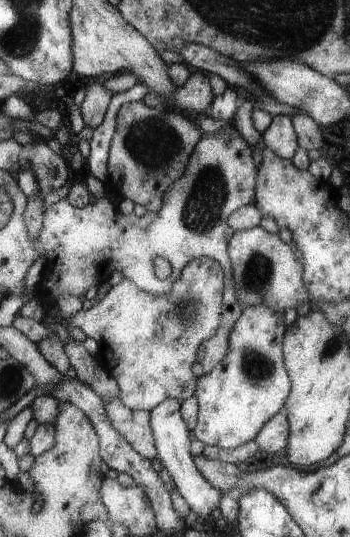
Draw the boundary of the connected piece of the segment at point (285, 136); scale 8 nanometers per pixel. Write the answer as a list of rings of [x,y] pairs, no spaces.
[[[276,115],[270,128],[262,135],[265,146],[282,158],[292,159],[301,147],[290,115]]]

